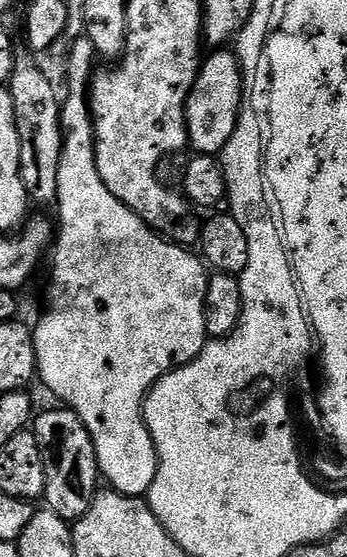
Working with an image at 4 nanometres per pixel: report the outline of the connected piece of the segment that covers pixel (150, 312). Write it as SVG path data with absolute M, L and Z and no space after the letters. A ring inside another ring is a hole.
M87 37L79 38L70 43L69 48L71 48L71 59L67 62L67 82L71 85L71 91L68 94L65 94L65 97L61 102L61 121L63 123L63 147L61 148L61 164L57 168L57 196L55 201L57 203L57 211L59 210L59 222L57 218L57 241L53 246L53 254L55 250L55 263L51 266L51 291L47 294L47 311L43 314L43 319L39 323L34 323L33 333L35 335L35 351L37 352L37 364L39 369L37 371L38 377L47 384L50 388L53 388L53 392L59 397L60 403L69 410L75 411L80 420L83 421L85 428L88 429L89 436L92 437L92 442L96 448L96 460L99 462L99 472L102 478L102 481L105 483L108 482L110 489L117 494L124 494L130 498L143 498L149 492L149 488L153 484L153 480L157 476L157 468L159 467L159 457L157 456L157 448L153 444L153 436L149 432L149 428L145 424L143 419L143 402L147 398L148 392L155 387L155 383L159 379L164 378L170 370L174 370L177 366L184 366L189 364L197 355L203 351L204 346L207 345L209 337L206 330L206 320L205 320L205 308L206 308L206 288L207 282L209 279L209 270L205 265L202 257L198 253L192 252L186 246L177 246L174 242L163 237L162 234L157 234L155 231L150 230L150 228L140 220L137 215L125 204L121 204L121 200L117 200L117 196L113 196L113 192L109 192L109 188L105 188L105 180L101 180L101 172L97 172L97 156L95 155L95 121L91 119L91 103L89 101L89 87L91 84L91 79L93 77L93 69L91 70L91 65L94 62L97 62L97 55L93 44L88 40Z

